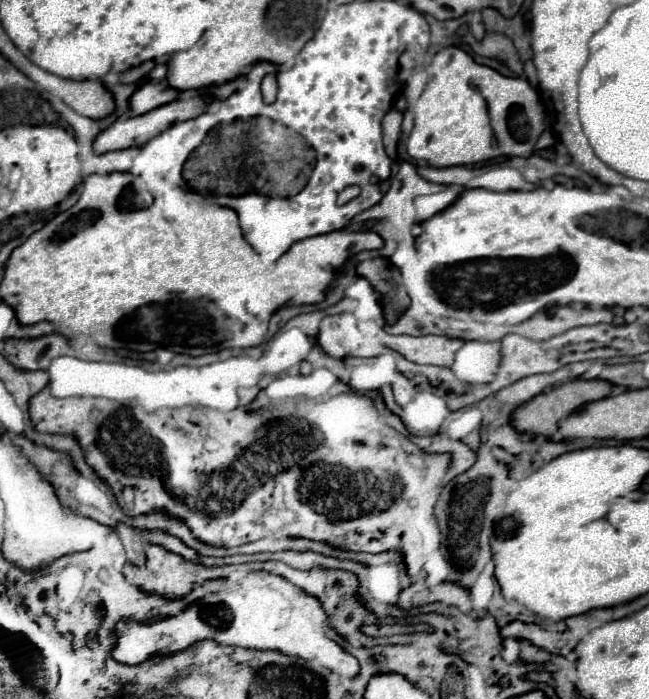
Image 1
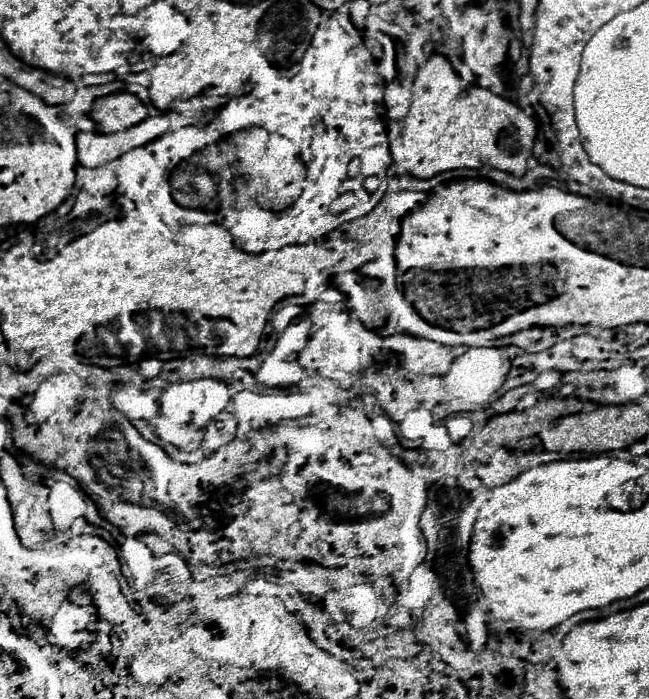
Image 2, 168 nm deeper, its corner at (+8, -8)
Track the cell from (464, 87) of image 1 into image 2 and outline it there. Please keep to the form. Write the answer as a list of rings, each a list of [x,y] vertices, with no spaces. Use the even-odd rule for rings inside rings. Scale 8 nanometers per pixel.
[[[429,55],[411,87],[411,109],[403,119],[401,135],[391,141],[391,153],[401,169],[419,179],[449,169],[471,169],[481,163],[521,177],[527,173],[533,143],[535,125],[523,109],[489,89],[467,85],[447,57]]]

